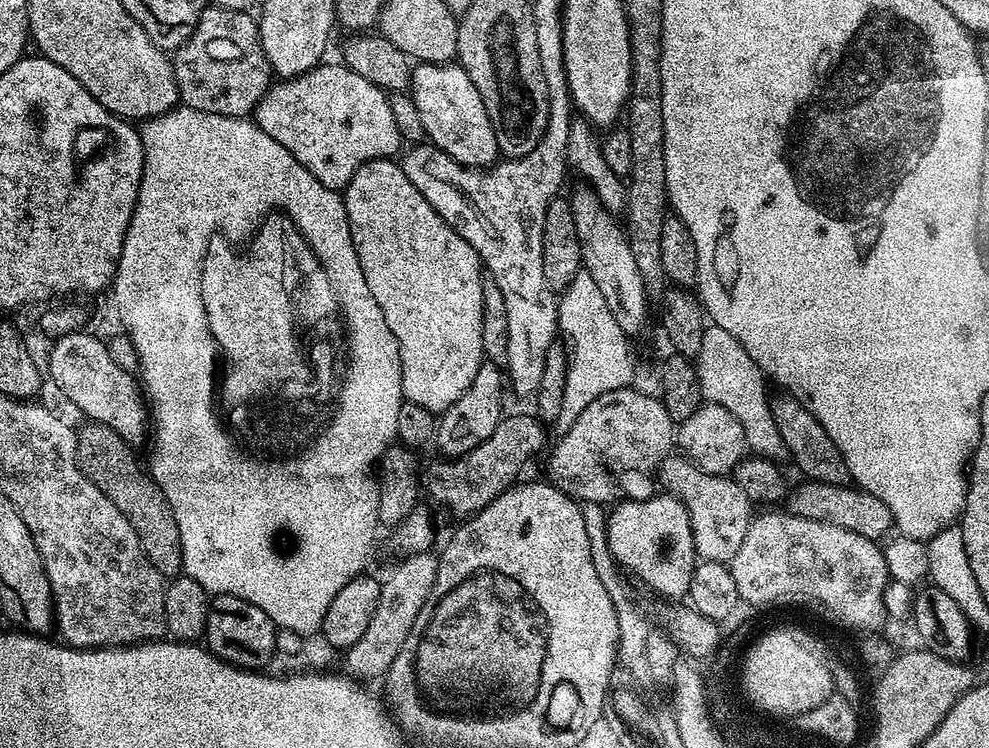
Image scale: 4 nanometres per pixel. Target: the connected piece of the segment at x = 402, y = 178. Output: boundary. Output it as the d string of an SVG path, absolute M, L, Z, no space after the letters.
M395 159L366 162L343 188L350 238L366 277L366 286L374 294L374 302L382 309L382 318L390 326L390 334L400 343L400 369L405 400L414 402L434 414L445 412L474 382L480 365L485 363L482 346L482 265L480 255L456 233L422 198L422 194L406 178L403 167Z

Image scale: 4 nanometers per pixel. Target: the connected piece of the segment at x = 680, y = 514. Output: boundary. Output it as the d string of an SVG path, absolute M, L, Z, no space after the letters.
M657 494L645 500L619 501L607 513L607 535L613 559L628 576L637 576L660 596L687 593L698 557L688 511L678 497Z

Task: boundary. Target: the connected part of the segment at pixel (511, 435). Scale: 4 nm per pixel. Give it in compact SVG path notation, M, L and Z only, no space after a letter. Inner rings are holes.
M535 415L508 416L474 450L455 458L436 458L432 465L427 465L422 476L422 488L440 508L445 508L452 516L467 518L475 516L494 498L511 489L516 476L524 468L524 463L544 444L545 425Z

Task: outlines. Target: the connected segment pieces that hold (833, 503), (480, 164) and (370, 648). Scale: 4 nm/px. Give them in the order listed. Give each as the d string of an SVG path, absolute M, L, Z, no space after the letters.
M805 479L791 489L786 497L787 511L793 516L801 516L814 522L830 522L830 526L842 526L842 530L854 530L854 534L862 534L862 538L879 541L889 531L893 531L892 515L882 502L882 498L874 498L874 494L861 490L856 486L831 484Z
M417 63L410 72L410 95L418 110L418 118L422 118L424 135L436 147L442 149L454 162L464 164L467 168L485 169L498 160L494 130L490 126L490 118L486 114L486 106L482 106L482 98L470 82L470 74L460 67L459 63L422 64Z
M431 551L413 552L403 557L404 561L389 574L383 577L380 586L378 606L374 610L374 618L370 618L370 626L366 626L366 634L354 642L343 653L347 675L369 682L377 676L383 677L388 667L398 658L398 650L406 642L412 629L414 618L418 618L418 610L426 602L434 584L437 557Z

